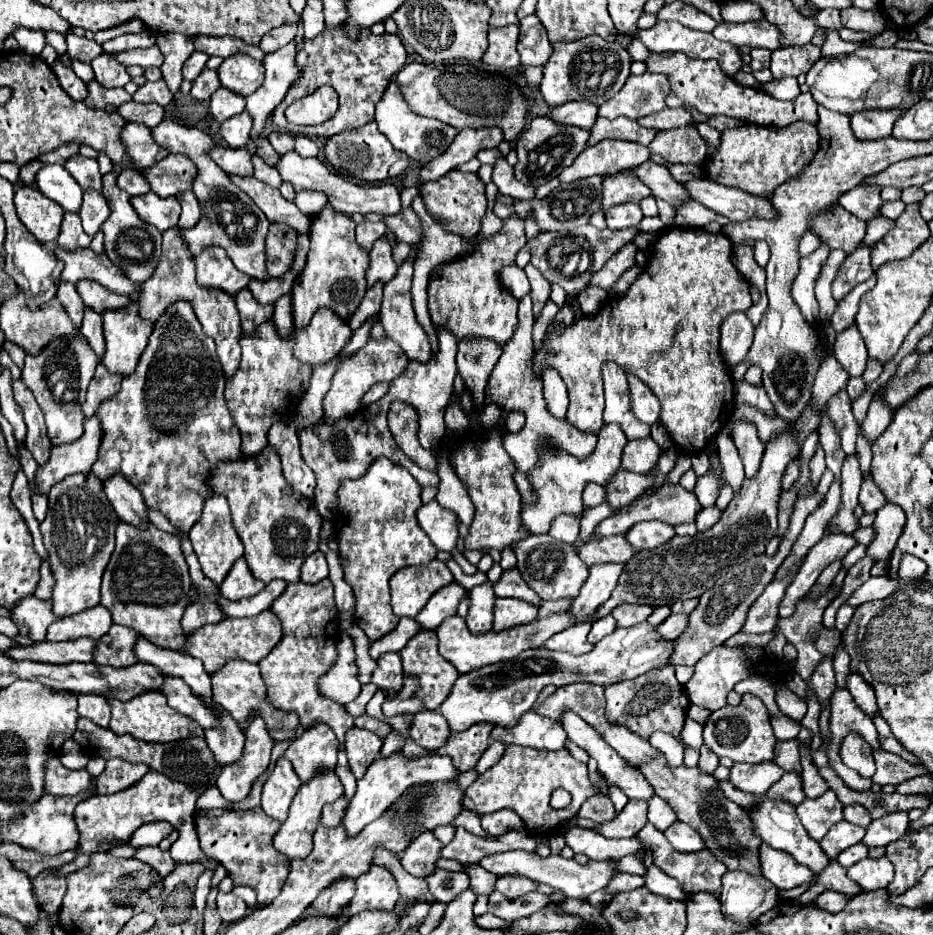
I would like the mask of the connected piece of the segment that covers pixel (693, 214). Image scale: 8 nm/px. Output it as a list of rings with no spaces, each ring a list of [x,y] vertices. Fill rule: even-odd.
[[[695,200],[685,204],[683,208],[679,208],[677,216],[675,216],[675,226],[685,226],[685,228],[703,228],[711,222],[717,222],[721,228],[731,224],[729,218],[725,218],[717,212],[711,212],[709,208],[703,208],[703,204],[699,204]]]

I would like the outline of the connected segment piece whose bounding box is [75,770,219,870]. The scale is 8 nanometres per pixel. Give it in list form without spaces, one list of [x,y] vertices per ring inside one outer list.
[[[149,770],[147,776],[143,776],[135,786],[111,794],[111,796],[99,796],[93,794],[87,800],[79,802],[75,808],[75,824],[79,830],[79,846],[77,852],[79,854],[95,854],[95,852],[107,852],[111,848],[107,846],[115,846],[115,844],[127,844],[133,836],[133,832],[143,826],[145,822],[155,822],[155,820],[165,820],[171,822],[177,832],[181,834],[179,840],[171,846],[171,856],[175,862],[179,864],[203,864],[209,870],[215,870],[219,864],[217,860],[211,860],[207,856],[203,856],[201,846],[199,846],[199,838],[195,832],[195,824],[193,824],[193,814],[195,814],[195,802],[199,798],[199,790],[191,790],[185,784],[177,784],[173,780],[169,780],[167,776]]]

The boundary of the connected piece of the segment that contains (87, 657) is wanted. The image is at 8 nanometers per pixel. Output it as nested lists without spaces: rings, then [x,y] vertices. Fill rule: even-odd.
[[[79,638],[79,640],[67,640],[67,642],[49,642],[49,640],[43,640],[43,642],[35,642],[31,646],[15,646],[15,648],[9,648],[7,652],[7,658],[11,660],[31,660],[31,662],[45,662],[45,664],[71,664],[71,662],[91,662],[91,650],[95,648],[95,640],[89,640],[89,638]]]

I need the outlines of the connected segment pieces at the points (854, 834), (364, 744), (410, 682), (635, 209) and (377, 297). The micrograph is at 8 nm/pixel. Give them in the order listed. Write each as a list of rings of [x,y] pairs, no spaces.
[[[841,820],[839,824],[835,824],[835,828],[831,828],[827,832],[827,836],[819,844],[821,844],[823,852],[833,860],[843,850],[847,850],[849,846],[861,842],[863,836],[865,836],[865,830],[861,826],[855,826],[855,824],[849,824],[845,820]]]
[[[351,728],[347,732],[347,736],[345,736],[345,748],[347,750],[345,752],[347,752],[349,768],[357,780],[363,778],[363,774],[371,766],[371,762],[375,762],[379,758],[381,746],[383,746],[381,738],[369,730]]]
[[[407,676],[407,678],[405,678],[405,684],[403,684],[403,690],[401,690],[395,698],[399,698],[399,700],[411,698],[411,696],[415,694],[415,690],[417,690],[417,678],[415,678],[415,676]]]
[[[619,204],[607,210],[607,226],[613,230],[637,226],[643,220],[643,212],[639,204]]]
[[[375,284],[373,288],[367,290],[359,310],[351,316],[349,320],[349,326],[355,330],[355,328],[361,328],[371,316],[377,316],[379,314],[379,308],[381,308],[381,298],[383,298],[383,284]]]

